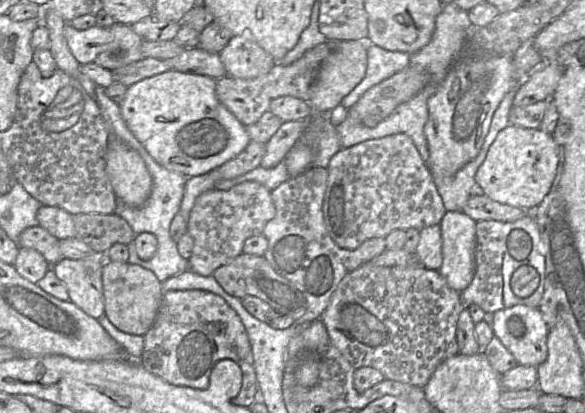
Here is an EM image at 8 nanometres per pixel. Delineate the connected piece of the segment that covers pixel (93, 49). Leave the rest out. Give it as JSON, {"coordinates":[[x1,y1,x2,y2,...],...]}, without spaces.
{"coordinates":[[66,22,64,37,70,52,80,65,95,63,112,71,144,58,141,50,143,39,130,25,115,23,107,28,95,25,86,30,77,30]]}

